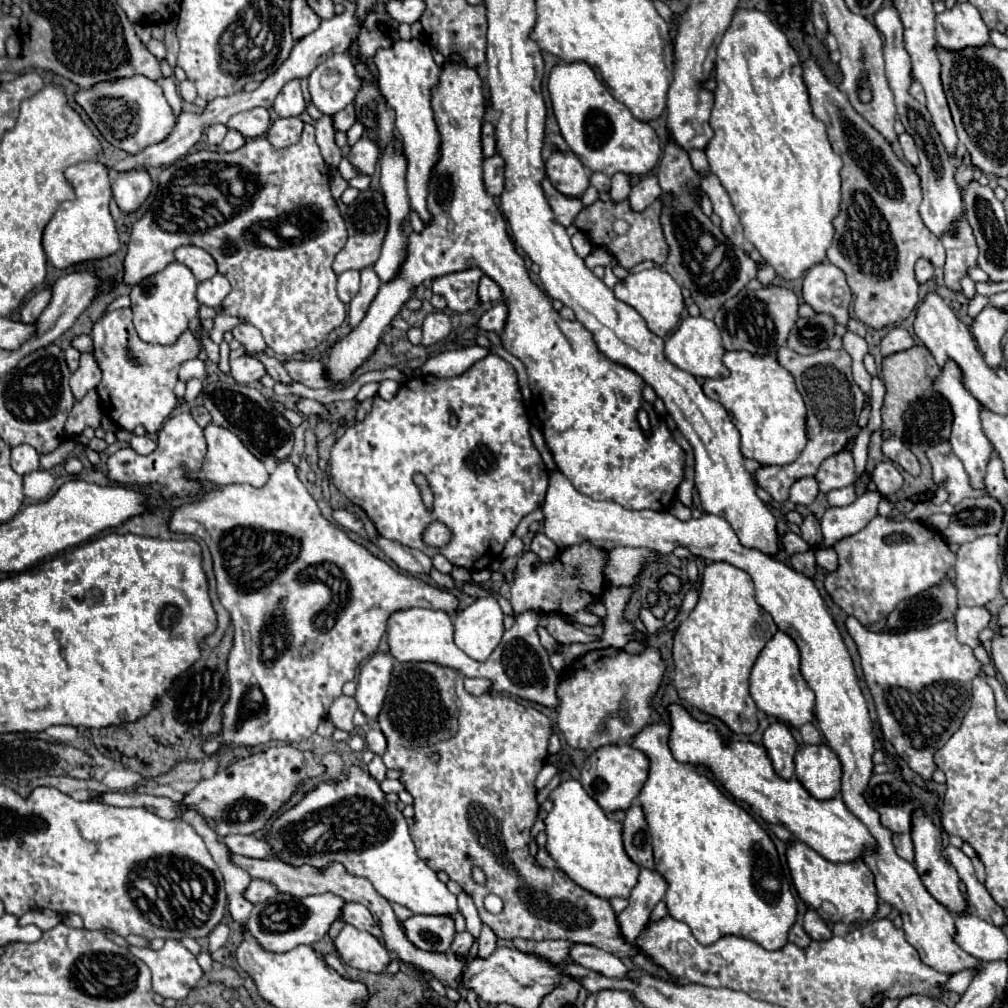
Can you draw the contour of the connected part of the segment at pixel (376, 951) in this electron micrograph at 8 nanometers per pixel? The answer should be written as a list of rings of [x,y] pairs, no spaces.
[[[346,925],[340,931],[340,935],[334,939],[334,945],[340,959],[346,965],[360,971],[380,973],[390,963],[390,955],[380,945],[380,941],[370,933],[360,931],[352,925]]]

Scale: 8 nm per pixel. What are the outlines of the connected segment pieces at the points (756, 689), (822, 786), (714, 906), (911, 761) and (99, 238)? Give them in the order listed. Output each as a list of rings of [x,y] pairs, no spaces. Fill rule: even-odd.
[[[778,631],[758,655],[750,675],[750,697],[760,711],[790,727],[800,729],[800,725],[814,719],[814,691],[800,675],[800,653],[796,643],[786,633]]]
[[[802,745],[794,756],[796,779],[814,799],[832,799],[840,793],[842,767],[826,745]]]
[[[652,723],[646,725],[632,741],[632,747],[640,749],[650,759],[650,777],[638,799],[652,835],[656,871],[664,877],[664,881],[668,881],[668,913],[674,919],[684,921],[702,945],[712,945],[724,935],[736,935],[756,941],[770,951],[780,949],[786,945],[788,931],[796,921],[796,899],[770,835],[744,807],[726,797],[714,781],[696,771],[694,765],[678,763],[670,753],[668,737],[668,723]]]
[[[848,617],[846,627],[858,645],[864,679],[874,697],[884,739],[894,745],[896,753],[910,765],[912,771],[916,771],[924,781],[930,781],[932,773],[936,771],[934,753],[936,749],[944,747],[956,729],[960,729],[962,717],[970,709],[972,680],[979,674],[982,664],[974,657],[968,645],[962,645],[956,639],[956,625],[952,621],[940,621],[932,627],[912,629],[906,633],[872,633],[854,617]]]
[[[84,161],[84,163],[68,167],[66,179],[76,189],[76,199],[64,201],[58,207],[58,211],[46,225],[44,237],[42,237],[42,247],[44,247],[46,259],[56,269],[68,269],[72,265],[104,259],[108,255],[114,255],[120,247],[114,219],[108,211],[108,203],[112,199],[108,167],[104,167],[100,161]]]

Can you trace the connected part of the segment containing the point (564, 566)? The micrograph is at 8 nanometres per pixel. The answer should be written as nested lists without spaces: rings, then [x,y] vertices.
[[[578,543],[578,545],[566,547],[558,551],[556,559],[550,563],[540,561],[538,555],[532,551],[524,553],[516,565],[516,579],[514,579],[512,597],[510,597],[514,615],[520,615],[524,611],[536,611],[544,615],[548,613],[564,615],[572,623],[580,623],[588,627],[602,623],[602,617],[590,613],[588,607],[604,591],[606,561],[608,561],[608,551],[592,543]]]

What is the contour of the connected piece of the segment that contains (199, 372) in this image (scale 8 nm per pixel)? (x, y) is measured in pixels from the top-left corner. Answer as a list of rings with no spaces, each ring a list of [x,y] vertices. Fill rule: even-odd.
[[[192,359],[192,361],[186,361],[182,367],[180,367],[180,381],[190,381],[190,379],[200,379],[204,381],[208,377],[206,373],[206,367],[200,359]]]

